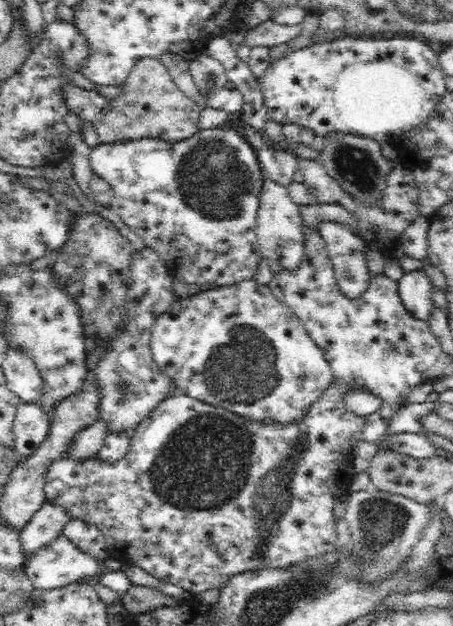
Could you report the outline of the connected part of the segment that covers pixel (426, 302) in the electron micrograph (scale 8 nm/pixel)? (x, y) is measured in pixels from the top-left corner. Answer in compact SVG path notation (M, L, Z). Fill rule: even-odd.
M421 269L404 272L398 280L397 290L405 308L417 320L428 321L435 303L433 303L434 284Z

